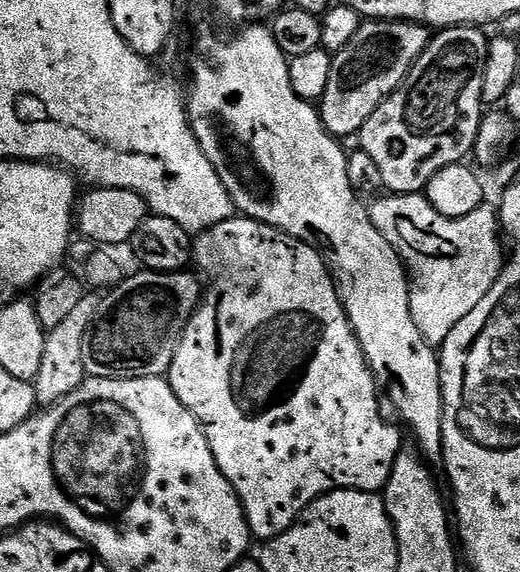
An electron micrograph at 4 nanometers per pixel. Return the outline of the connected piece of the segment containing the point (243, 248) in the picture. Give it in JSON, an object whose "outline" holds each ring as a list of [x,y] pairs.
{"outline":[[[232,216],[229,220],[225,220],[213,228],[204,230],[202,234],[194,239],[193,262],[195,266],[196,264],[199,265],[205,273],[212,274],[212,276],[215,277],[215,286],[209,287],[208,290],[206,287],[199,305],[196,306],[194,314],[192,314],[191,319],[187,322],[187,326],[182,334],[180,334],[179,342],[175,346],[175,355],[171,361],[171,368],[167,371],[165,377],[167,381],[170,382],[173,392],[177,396],[177,400],[181,400],[181,404],[185,404],[185,408],[189,408],[189,412],[193,412],[193,416],[198,420],[199,426],[203,430],[203,435],[207,437],[209,448],[217,460],[217,468],[221,468],[221,472],[227,477],[229,484],[233,484],[233,488],[239,494],[239,499],[243,505],[243,511],[247,517],[247,523],[249,524],[252,535],[254,535],[256,539],[263,538],[262,540],[270,540],[281,536],[298,520],[299,515],[303,513],[303,509],[305,509],[307,505],[311,502],[316,502],[320,496],[328,494],[330,490],[382,491],[384,484],[389,480],[389,472],[393,468],[393,460],[398,456],[401,449],[401,443],[399,443],[400,427],[398,425],[395,425],[396,427],[390,426],[390,424],[379,415],[379,398],[381,402],[380,391],[377,389],[377,383],[374,376],[371,374],[371,370],[367,367],[367,358],[363,354],[363,349],[359,346],[359,338],[355,334],[355,329],[351,327],[351,321],[347,318],[347,313],[343,311],[343,301],[339,299],[336,279],[329,273],[329,267],[327,263],[323,261],[323,255],[320,254],[315,247],[305,244],[285,232],[275,230],[271,226],[266,226],[264,222],[255,222],[251,218],[242,216]]]}

